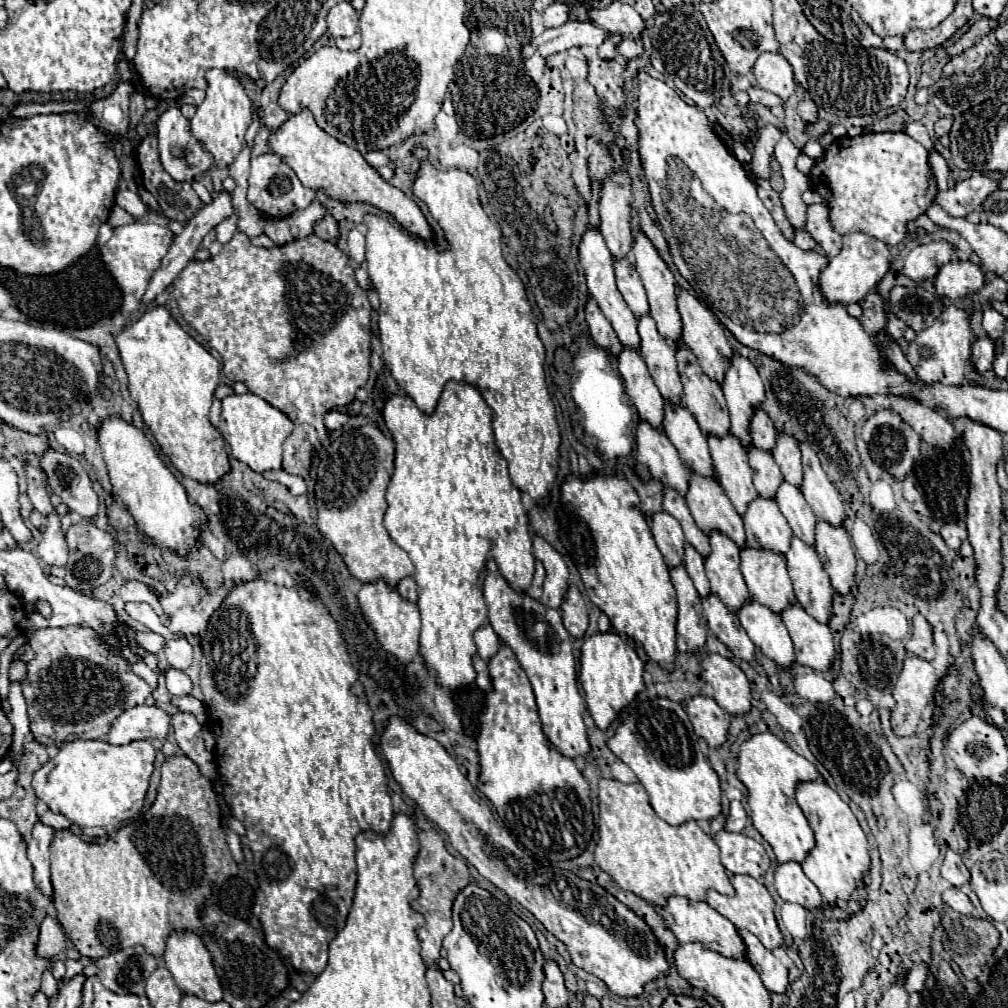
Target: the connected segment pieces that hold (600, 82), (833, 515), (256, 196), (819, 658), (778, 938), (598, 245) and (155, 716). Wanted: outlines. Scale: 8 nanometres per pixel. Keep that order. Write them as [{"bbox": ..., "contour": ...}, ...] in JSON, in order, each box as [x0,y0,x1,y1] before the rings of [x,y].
[{"bbox":[589,35,627,115],"contour":[[[611,35],[611,41],[605,41],[597,49],[597,61],[593,59],[589,63],[589,83],[595,87],[595,91],[601,95],[603,105],[617,111],[617,115],[623,113],[623,77],[621,71],[627,65],[627,59],[623,59],[617,53],[617,43],[621,41],[621,35]]]},{"bbox":[799,445,845,527],"contour":[[[799,445],[803,453],[803,471],[805,479],[801,485],[801,493],[805,495],[805,501],[809,503],[811,511],[817,515],[817,519],[827,521],[833,527],[843,525],[845,521],[845,505],[835,489],[835,485],[827,479],[819,459],[815,457],[813,449],[809,445]]]},{"bbox":[247,153,315,217],"contour":[[[265,153],[251,159],[247,199],[267,217],[287,217],[297,209],[305,209],[315,199],[315,191],[303,187],[295,171],[279,155]]]},{"bbox":[781,605,835,671],"contour":[[[791,605],[781,619],[795,645],[797,663],[815,671],[829,671],[835,659],[835,643],[827,625],[819,625],[801,605]]]},{"bbox":[707,875,785,951],"contour":[[[733,875],[731,883],[735,887],[735,897],[727,897],[727,895],[721,895],[717,891],[709,891],[707,903],[713,909],[717,909],[719,913],[723,913],[735,927],[751,931],[769,951],[781,947],[785,943],[785,939],[783,939],[783,935],[777,927],[777,921],[775,921],[775,901],[769,895],[769,891],[765,889],[765,885],[749,875]]]},{"bbox":[579,229,641,355],"contour":[[[589,229],[585,235],[583,235],[583,241],[579,245],[579,261],[583,265],[583,271],[585,271],[585,279],[587,279],[587,287],[589,287],[589,295],[591,299],[597,301],[599,309],[603,311],[603,315],[609,319],[609,323],[613,325],[619,341],[627,347],[627,349],[633,349],[641,355],[641,339],[639,339],[639,333],[637,333],[637,319],[635,315],[631,313],[631,309],[627,307],[623,295],[619,293],[617,285],[615,285],[615,269],[613,269],[613,257],[601,237],[601,233],[597,229]]]},{"bbox":[103,705,169,745],"contour":[[[137,705],[123,711],[103,737],[109,745],[127,745],[139,739],[165,739],[169,731],[169,715],[155,705]]]}]

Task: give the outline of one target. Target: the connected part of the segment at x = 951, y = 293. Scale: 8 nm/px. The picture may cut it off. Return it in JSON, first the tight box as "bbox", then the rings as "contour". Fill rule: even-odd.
{"bbox":[935,261,987,299],"contour":[[[951,261],[951,265],[943,265],[943,269],[939,269],[939,273],[935,277],[935,289],[939,295],[945,295],[949,299],[961,299],[961,297],[981,291],[985,281],[987,281],[987,275],[983,273],[983,269],[979,265],[975,265],[971,261]]]}

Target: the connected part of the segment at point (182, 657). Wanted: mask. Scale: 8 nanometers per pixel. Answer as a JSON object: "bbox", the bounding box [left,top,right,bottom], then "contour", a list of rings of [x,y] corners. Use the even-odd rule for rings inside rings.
{"bbox":[163,639,193,669],"contour":[[[171,639],[163,647],[163,655],[171,667],[187,669],[193,661],[193,647],[187,639]]]}

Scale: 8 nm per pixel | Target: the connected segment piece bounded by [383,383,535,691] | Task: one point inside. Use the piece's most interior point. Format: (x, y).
(452, 507)

